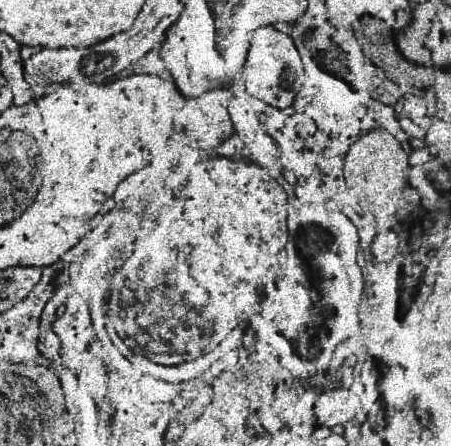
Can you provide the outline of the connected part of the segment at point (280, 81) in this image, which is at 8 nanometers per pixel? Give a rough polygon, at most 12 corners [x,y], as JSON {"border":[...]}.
{"border":[[268,26],[246,54],[246,94],[286,108],[298,54]]}

